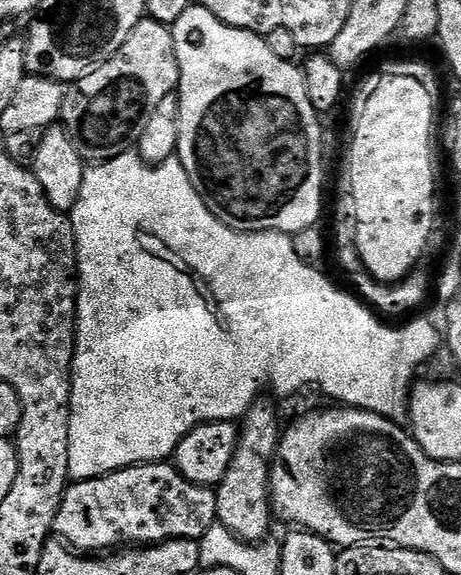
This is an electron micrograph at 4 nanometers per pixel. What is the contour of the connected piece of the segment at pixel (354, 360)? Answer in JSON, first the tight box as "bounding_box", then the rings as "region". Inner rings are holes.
{"bounding_box":[69,152,443,480],"region":[[[130,152],[130,153],[127,153],[127,154],[121,154],[121,155],[119,155],[119,156],[118,156],[118,157],[117,157],[117,158],[113,158],[113,159],[111,159],[111,161],[109,161],[109,162],[102,162],[102,163],[100,163],[100,164],[93,164],[93,165],[90,165],[90,166],[89,166],[89,167],[88,167],[88,170],[87,170],[87,173],[86,173],[86,175],[85,175],[85,179],[84,179],[84,180],[83,180],[83,188],[79,188],[79,200],[78,200],[78,202],[77,202],[77,203],[76,203],[76,204],[75,204],[75,208],[74,208],[74,209],[73,209],[73,210],[72,210],[72,211],[71,211],[71,221],[72,221],[72,224],[73,224],[73,231],[74,231],[74,232],[75,232],[75,240],[76,240],[76,241],[77,241],[77,277],[78,277],[78,279],[79,279],[79,281],[78,281],[78,283],[77,283],[77,347],[76,347],[76,348],[75,348],[75,352],[74,352],[74,353],[73,353],[73,376],[72,376],[72,379],[71,379],[71,381],[72,381],[72,383],[73,383],[73,387],[72,387],[72,388],[71,388],[71,392],[70,392],[70,393],[69,393],[69,477],[70,477],[70,479],[73,479],[73,480],[80,480],[80,479],[83,479],[83,478],[98,478],[98,477],[99,477],[99,476],[103,476],[103,475],[104,475],[104,474],[110,474],[110,473],[111,473],[111,472],[115,472],[115,471],[116,471],[116,470],[122,470],[122,469],[123,469],[123,468],[127,468],[127,467],[128,467],[128,466],[140,466],[140,465],[141,465],[141,463],[142,463],[142,462],[159,462],[159,461],[162,461],[162,460],[165,460],[165,459],[168,459],[168,458],[169,458],[169,457],[170,457],[170,456],[173,456],[173,455],[176,455],[176,453],[177,453],[177,445],[178,445],[178,444],[179,444],[179,443],[180,443],[180,442],[181,442],[181,440],[182,440],[182,438],[185,438],[185,437],[187,437],[187,435],[188,435],[188,434],[190,434],[190,433],[191,433],[191,432],[192,432],[192,431],[193,431],[193,430],[194,430],[194,429],[195,429],[195,428],[196,428],[196,427],[197,427],[197,426],[202,426],[202,425],[203,425],[203,424],[204,424],[204,423],[205,423],[205,422],[231,422],[231,423],[236,423],[236,422],[237,422],[237,421],[238,421],[238,420],[240,420],[240,419],[242,419],[242,418],[244,418],[244,417],[245,417],[245,413],[246,413],[246,412],[248,412],[248,410],[250,410],[250,409],[251,409],[251,407],[253,407],[253,403],[254,403],[254,402],[256,402],[256,401],[258,401],[258,399],[260,399],[260,398],[261,398],[261,397],[262,397],[262,394],[261,394],[261,389],[263,389],[263,388],[264,388],[264,386],[270,386],[270,388],[271,388],[271,389],[273,389],[273,390],[274,390],[274,392],[275,392],[275,393],[277,393],[277,394],[278,394],[278,396],[279,396],[279,397],[281,397],[281,398],[289,398],[289,397],[291,397],[291,396],[292,396],[292,394],[293,394],[293,393],[295,393],[295,392],[296,392],[296,390],[301,390],[301,389],[303,389],[303,388],[304,388],[304,386],[321,386],[321,390],[322,390],[322,392],[323,392],[323,393],[325,393],[325,394],[326,394],[326,396],[327,396],[327,397],[329,397],[329,398],[334,398],[334,400],[335,400],[335,401],[337,401],[337,402],[334,402],[334,403],[337,403],[337,404],[344,404],[344,405],[345,405],[345,406],[346,406],[346,407],[349,407],[349,408],[356,408],[356,409],[359,409],[359,410],[370,410],[370,411],[371,411],[371,412],[375,412],[375,413],[376,413],[376,414],[382,414],[382,415],[383,415],[383,416],[384,416],[384,417],[385,417],[385,418],[391,418],[391,419],[394,419],[394,420],[401,420],[401,419],[404,419],[404,418],[405,418],[405,417],[406,417],[406,414],[407,414],[407,403],[408,403],[408,401],[409,401],[409,391],[410,391],[410,389],[411,389],[411,387],[412,387],[412,386],[413,386],[413,385],[414,385],[414,382],[415,382],[415,379],[416,379],[416,378],[417,378],[417,377],[418,377],[418,375],[417,375],[417,376],[416,376],[416,374],[417,374],[417,369],[419,369],[419,368],[420,368],[420,366],[421,366],[421,365],[423,365],[423,364],[424,364],[424,362],[425,362],[425,361],[427,361],[427,360],[428,360],[428,358],[429,358],[429,357],[431,357],[431,356],[432,356],[432,354],[433,354],[433,353],[435,353],[435,352],[436,352],[436,350],[437,350],[437,345],[439,345],[439,344],[440,344],[440,342],[441,342],[441,345],[442,345],[442,342],[443,342],[443,334],[442,334],[442,331],[441,331],[441,334],[440,334],[440,332],[439,332],[439,331],[437,331],[437,330],[436,330],[436,328],[435,328],[435,327],[433,327],[433,326],[432,326],[432,324],[431,324],[431,323],[429,323],[429,322],[428,322],[428,320],[427,320],[427,319],[425,319],[425,318],[417,318],[417,317],[414,317],[414,318],[413,318],[413,319],[412,319],[412,320],[409,320],[409,321],[413,321],[413,320],[414,320],[414,322],[409,322],[409,323],[407,323],[407,324],[406,324],[406,326],[401,326],[401,327],[399,327],[399,328],[398,328],[398,330],[392,330],[392,328],[391,328],[391,327],[389,327],[389,326],[384,326],[384,324],[385,324],[385,325],[389,325],[389,324],[386,324],[386,323],[385,323],[385,322],[384,322],[384,321],[382,321],[382,319],[381,319],[381,318],[380,318],[380,317],[378,317],[378,315],[377,315],[377,314],[376,314],[376,313],[374,313],[374,311],[373,311],[373,310],[372,310],[372,309],[370,309],[370,307],[369,307],[369,306],[368,306],[368,305],[366,305],[366,303],[365,303],[365,302],[364,302],[364,301],[361,301],[361,300],[358,300],[358,299],[357,299],[357,298],[356,298],[356,297],[354,297],[354,295],[353,295],[353,294],[352,294],[352,293],[350,293],[350,294],[351,294],[351,295],[349,295],[349,294],[344,294],[344,292],[343,292],[343,291],[341,291],[341,290],[340,290],[340,288],[339,288],[339,287],[337,287],[337,286],[332,286],[332,284],[331,284],[331,283],[329,283],[329,282],[328,282],[328,280],[327,280],[327,279],[325,279],[325,278],[324,278],[324,276],[323,276],[323,275],[321,275],[321,274],[320,274],[320,273],[321,273],[321,272],[322,272],[322,271],[321,271],[321,270],[320,270],[320,269],[318,269],[318,267],[315,267],[315,266],[308,266],[308,264],[306,264],[306,262],[304,262],[304,261],[303,261],[303,260],[299,260],[299,256],[298,256],[298,255],[297,255],[297,253],[296,253],[296,252],[295,252],[295,248],[294,248],[294,247],[293,247],[293,244],[294,244],[294,239],[293,239],[293,238],[292,238],[292,237],[290,237],[290,235],[287,235],[287,234],[280,234],[280,233],[279,233],[279,232],[275,232],[275,231],[274,231],[274,230],[251,230],[251,231],[248,231],[248,232],[246,232],[246,231],[243,231],[243,230],[232,230],[232,228],[230,228],[230,226],[228,226],[228,225],[227,225],[227,224],[223,224],[223,223],[222,223],[222,222],[221,222],[221,221],[220,221],[220,220],[218,220],[218,218],[217,218],[217,217],[215,217],[215,215],[213,215],[213,213],[211,213],[211,212],[210,212],[210,211],[209,211],[209,209],[208,209],[208,208],[207,208],[207,204],[206,204],[206,203],[205,203],[205,202],[204,202],[204,200],[202,200],[202,199],[201,199],[201,194],[200,194],[200,192],[198,192],[198,190],[196,190],[196,189],[195,189],[195,188],[194,188],[194,187],[193,187],[193,185],[192,185],[192,184],[191,184],[191,180],[190,180],[190,179],[189,179],[189,177],[188,177],[188,176],[187,176],[187,172],[186,172],[186,171],[185,171],[185,170],[184,170],[184,168],[182,168],[182,166],[181,166],[181,163],[180,163],[180,162],[178,162],[178,161],[176,161],[176,160],[170,160],[170,161],[168,161],[168,162],[163,162],[163,163],[161,163],[161,165],[159,165],[159,166],[149,166],[149,165],[148,165],[148,164],[147,164],[147,163],[145,163],[145,162],[144,162],[144,160],[143,160],[143,159],[142,159],[142,158],[141,158],[141,155],[140,155],[140,154],[138,154],[138,153],[136,153],[136,152]]]}

